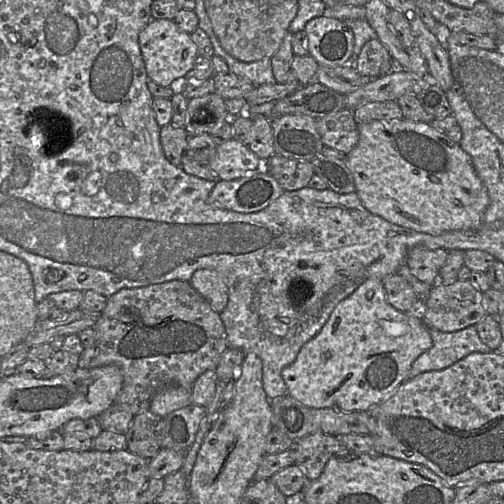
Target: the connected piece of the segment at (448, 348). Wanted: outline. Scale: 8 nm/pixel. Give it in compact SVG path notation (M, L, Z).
M474 325L453 332L428 329L432 346L412 363L407 379L429 371L445 369L471 353L492 351L478 336Z

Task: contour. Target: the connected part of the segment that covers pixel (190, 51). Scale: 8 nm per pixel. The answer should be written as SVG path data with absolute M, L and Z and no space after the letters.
M150 20L139 33L139 45L148 78L163 87L177 87L182 81L185 81L186 74L193 68L195 60L198 57L198 49L191 38L191 34L181 30L173 20Z

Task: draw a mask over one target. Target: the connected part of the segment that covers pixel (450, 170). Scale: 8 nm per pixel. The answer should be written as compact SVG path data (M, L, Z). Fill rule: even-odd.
M391 119L357 124L359 141L347 154L355 192L371 213L416 232L439 235L480 226L489 195L471 156L429 123Z

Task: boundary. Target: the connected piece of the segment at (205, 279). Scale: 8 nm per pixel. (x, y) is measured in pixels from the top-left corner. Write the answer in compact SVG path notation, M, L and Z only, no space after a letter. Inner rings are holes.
M198 269L193 273L189 283L214 311L220 314L226 308L228 287L218 272L211 269Z

